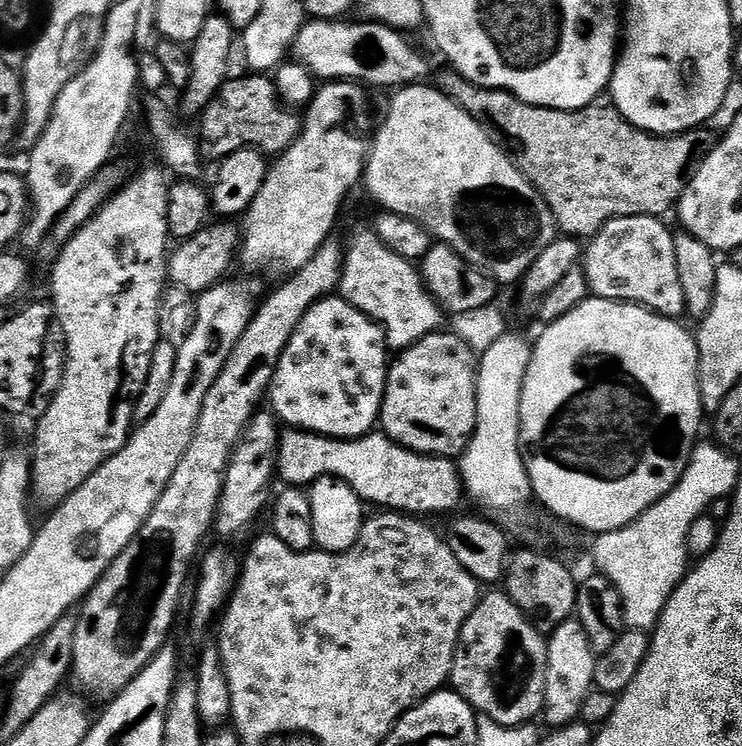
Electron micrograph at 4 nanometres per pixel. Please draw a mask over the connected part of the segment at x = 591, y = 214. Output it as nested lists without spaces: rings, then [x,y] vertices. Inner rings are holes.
[[[447,71],[440,76],[440,91],[462,106],[462,110],[466,110],[466,114],[470,114],[470,118],[474,118],[474,122],[478,122],[478,126],[482,126],[482,130],[486,130],[486,134],[516,161],[520,173],[540,191],[546,206],[550,206],[557,229],[568,238],[591,238],[614,218],[667,217],[667,212],[677,207],[689,176],[702,166],[718,139],[717,133],[712,133],[708,126],[691,128],[676,136],[655,136],[653,132],[643,132],[641,128],[635,128],[604,94],[585,108],[573,112],[539,108],[522,102],[501,88],[483,88],[471,84],[455,71]]]

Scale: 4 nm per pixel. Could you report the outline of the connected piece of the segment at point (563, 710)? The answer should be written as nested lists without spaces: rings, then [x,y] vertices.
[[[578,619],[562,622],[553,632],[547,633],[546,643],[546,690],[544,691],[544,710],[542,720],[549,725],[549,729],[565,728],[568,724],[577,723],[580,720],[582,702],[594,691],[594,666],[598,653],[590,646],[590,640],[586,638],[586,630],[582,630],[582,622]]]

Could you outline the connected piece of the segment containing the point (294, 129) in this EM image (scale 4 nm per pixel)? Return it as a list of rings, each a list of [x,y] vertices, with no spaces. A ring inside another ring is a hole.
[[[247,74],[221,86],[202,113],[204,140],[199,141],[201,153],[213,162],[226,159],[243,148],[258,148],[265,157],[275,158],[298,138],[302,120],[293,109],[285,106],[276,93],[275,79],[264,74]]]

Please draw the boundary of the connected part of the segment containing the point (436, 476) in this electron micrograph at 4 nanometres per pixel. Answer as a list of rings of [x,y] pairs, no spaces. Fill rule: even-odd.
[[[288,428],[281,431],[278,437],[278,447],[276,450],[276,472],[284,479],[283,483],[288,486],[310,486],[315,480],[321,480],[324,476],[332,476],[335,480],[346,482],[356,493],[359,494],[361,501],[365,505],[377,504],[377,509],[391,510],[401,514],[415,514],[420,518],[432,518],[435,512],[452,512],[455,513],[460,503],[465,503],[466,493],[464,490],[464,481],[460,478],[460,469],[455,459],[446,456],[421,456],[418,452],[412,452],[409,448],[403,448],[402,445],[394,443],[388,436],[384,435],[383,431],[373,430],[367,436],[360,436],[356,440],[335,440],[329,436],[319,436],[313,432],[301,432],[298,428]]]

